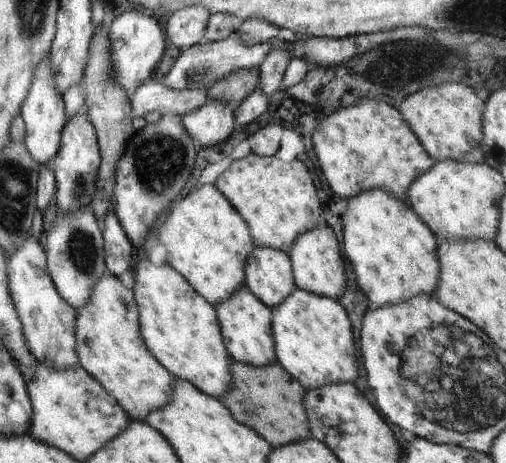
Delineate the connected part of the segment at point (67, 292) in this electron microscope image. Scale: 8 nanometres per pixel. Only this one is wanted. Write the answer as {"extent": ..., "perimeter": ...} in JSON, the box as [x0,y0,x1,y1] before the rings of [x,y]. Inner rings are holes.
{"extent":[46,208,111,311],"perimeter":[[[92,208],[78,213],[57,213],[51,231],[46,234],[47,268],[55,288],[77,311],[88,302],[94,286],[104,275],[111,272],[105,264],[105,249],[100,221],[93,214]]]}

